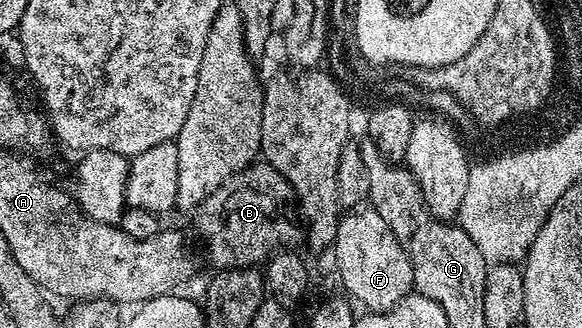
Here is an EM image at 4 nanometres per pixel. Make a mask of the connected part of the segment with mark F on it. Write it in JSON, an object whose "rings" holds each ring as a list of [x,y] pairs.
{"rings":[[[353,209],[338,218],[332,255],[337,262],[337,275],[342,285],[358,304],[361,302],[369,307],[365,309],[370,312],[391,309],[414,290],[413,266],[403,245],[399,245],[383,217],[371,209]]]}

